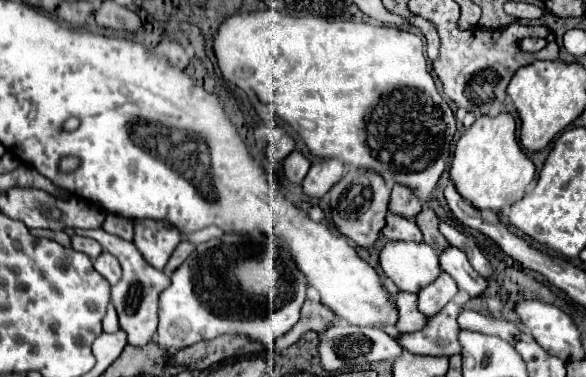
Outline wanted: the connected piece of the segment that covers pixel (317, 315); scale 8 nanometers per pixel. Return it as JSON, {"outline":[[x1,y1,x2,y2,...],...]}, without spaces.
{"outline":[[306,300,304,308,302,308,302,318,300,322,292,328,292,332,288,332,288,336,282,336,276,344,276,350,284,350,288,346,292,346,300,334,308,332,308,330,314,330,314,332,324,332,324,328,328,328,328,324,334,320,334,312,330,312,330,308,326,308,324,304,320,302,312,302,312,300]]}

